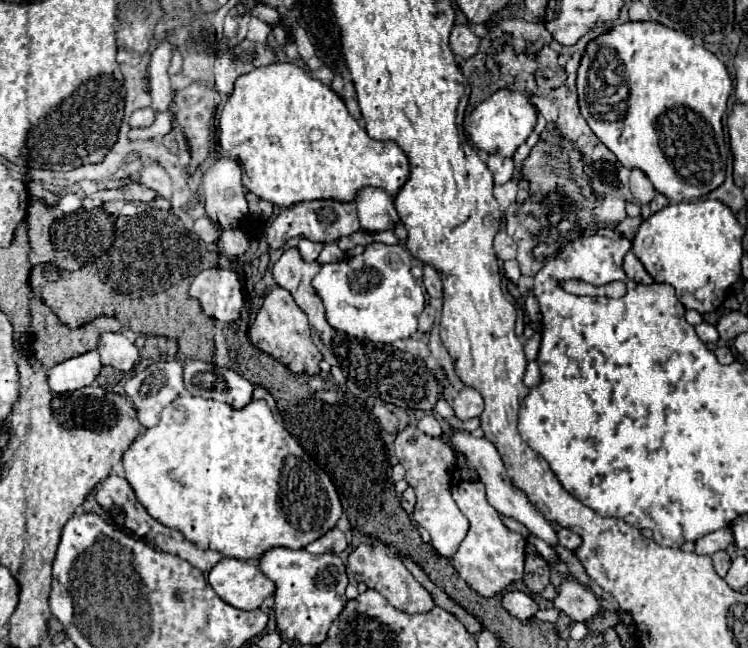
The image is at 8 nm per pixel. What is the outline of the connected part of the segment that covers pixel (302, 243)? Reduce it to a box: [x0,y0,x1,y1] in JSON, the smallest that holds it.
[299,238,323,262]

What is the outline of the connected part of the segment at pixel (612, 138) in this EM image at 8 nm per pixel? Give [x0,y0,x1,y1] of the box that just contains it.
[577,22,731,202]

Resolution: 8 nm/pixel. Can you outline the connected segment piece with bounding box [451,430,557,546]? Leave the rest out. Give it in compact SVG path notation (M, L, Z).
M459 430L459 432L455 432L455 434L451 436L451 444L455 446L457 452L465 454L465 458L467 458L467 462L469 462L471 466L475 466L475 470L477 470L481 482L483 482L485 488L487 488L487 500L489 500L489 504L491 504L497 512L501 512L503 516L509 516L509 518L521 522L531 534L535 534L537 538L545 540L547 544L551 544L551 546L557 544L557 534L555 534L553 526L543 518L543 514L539 512L539 508L535 508L535 504L531 504L531 500L527 500L527 494L525 494L523 490L519 490L519 488L515 488L515 484L511 484L511 478L509 478L507 472L505 472L505 466L503 466L503 462L501 462L501 456L499 456L497 448L495 448L487 438L475 438L475 436L471 436L469 432Z

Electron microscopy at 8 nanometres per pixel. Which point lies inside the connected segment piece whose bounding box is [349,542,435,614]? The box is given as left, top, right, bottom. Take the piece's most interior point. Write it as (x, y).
(374, 563)

